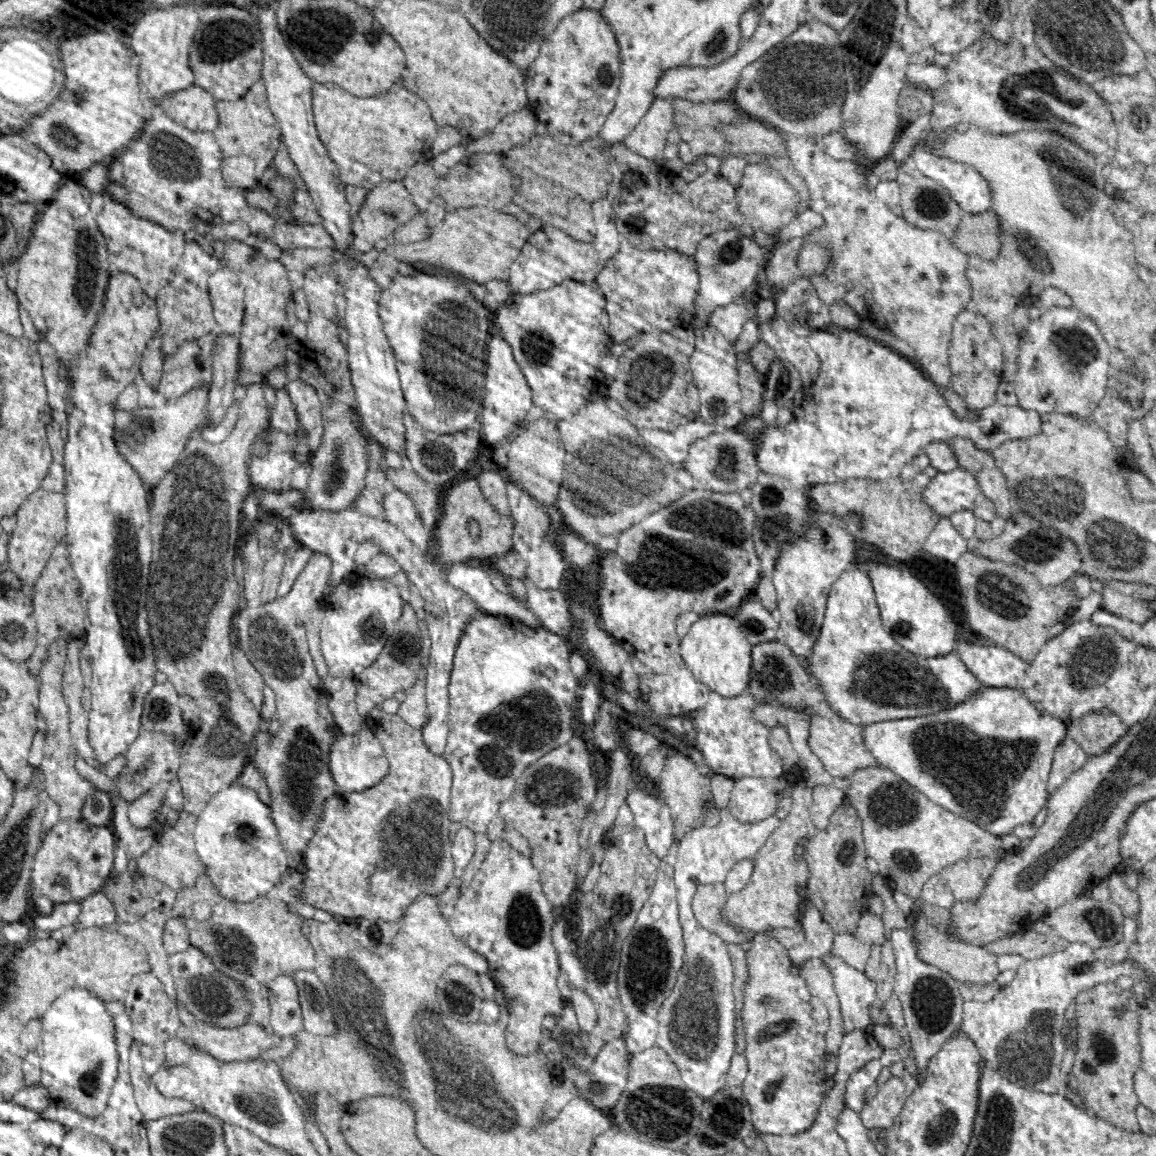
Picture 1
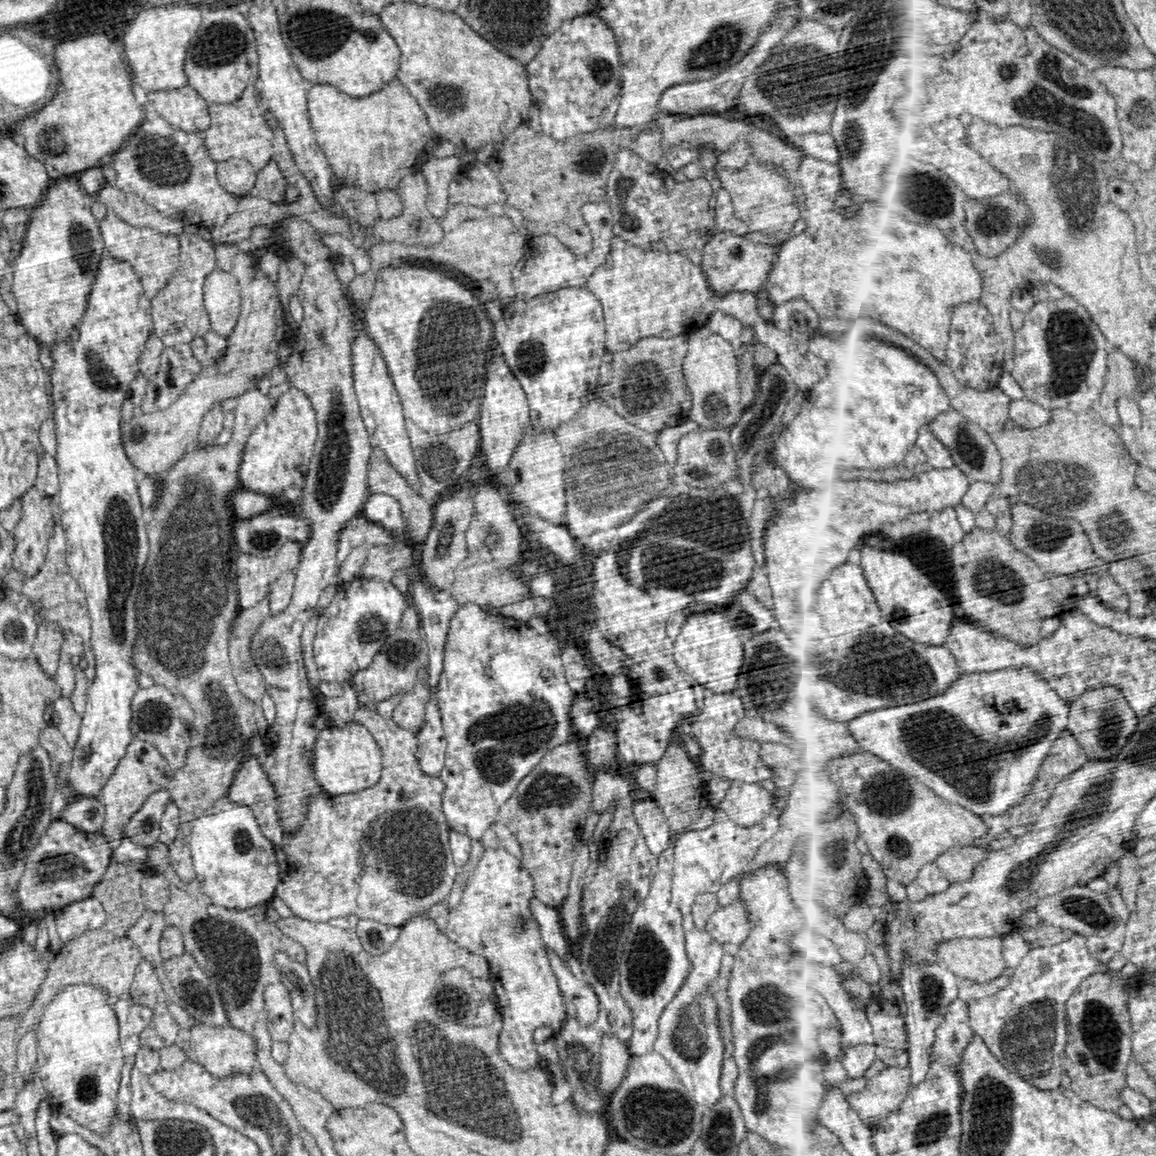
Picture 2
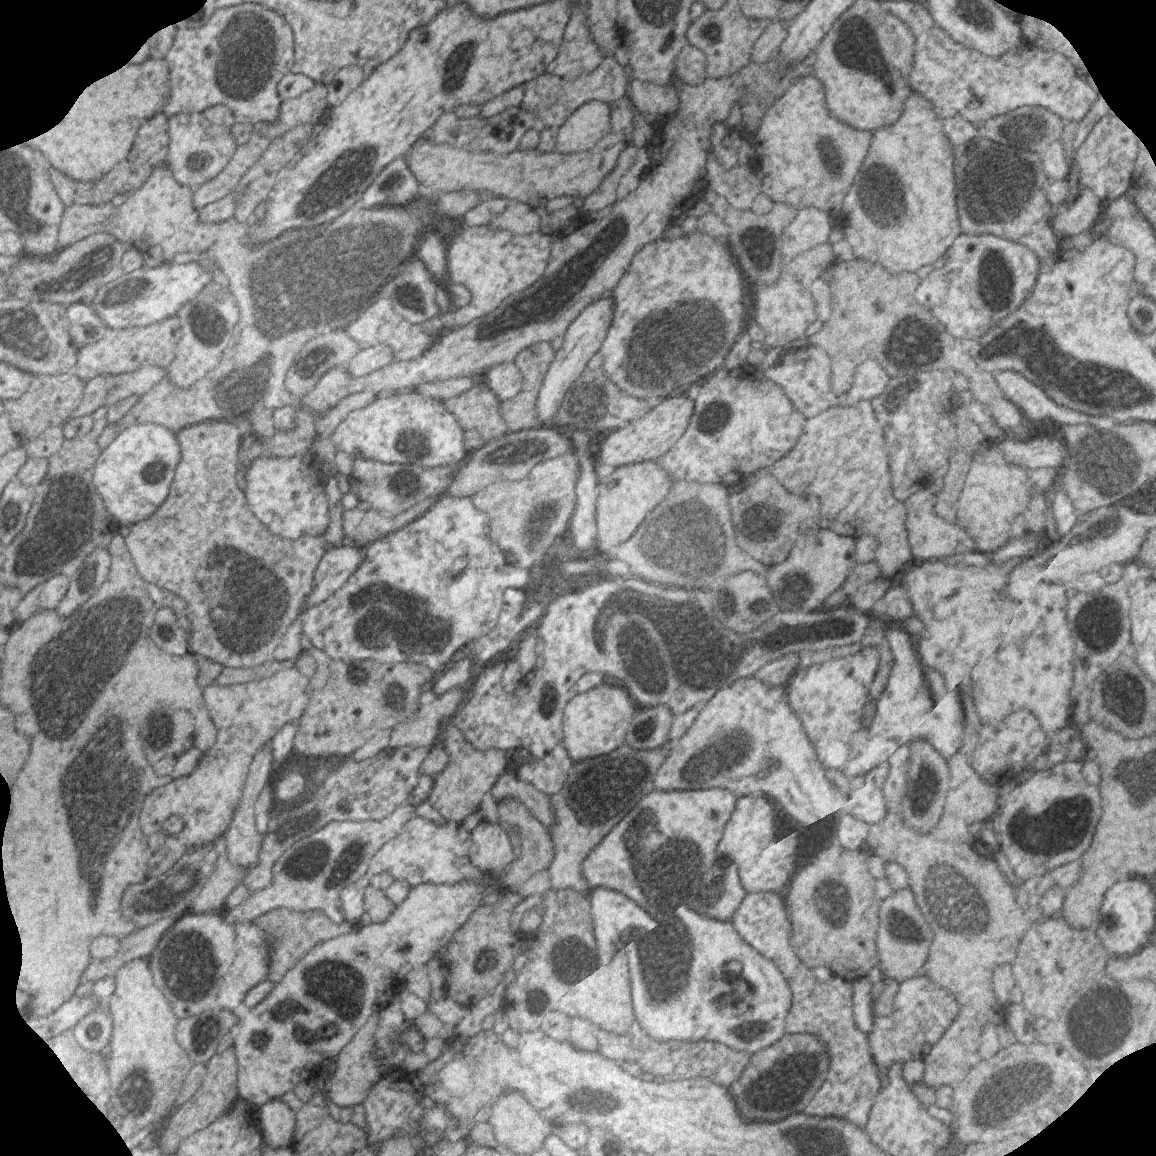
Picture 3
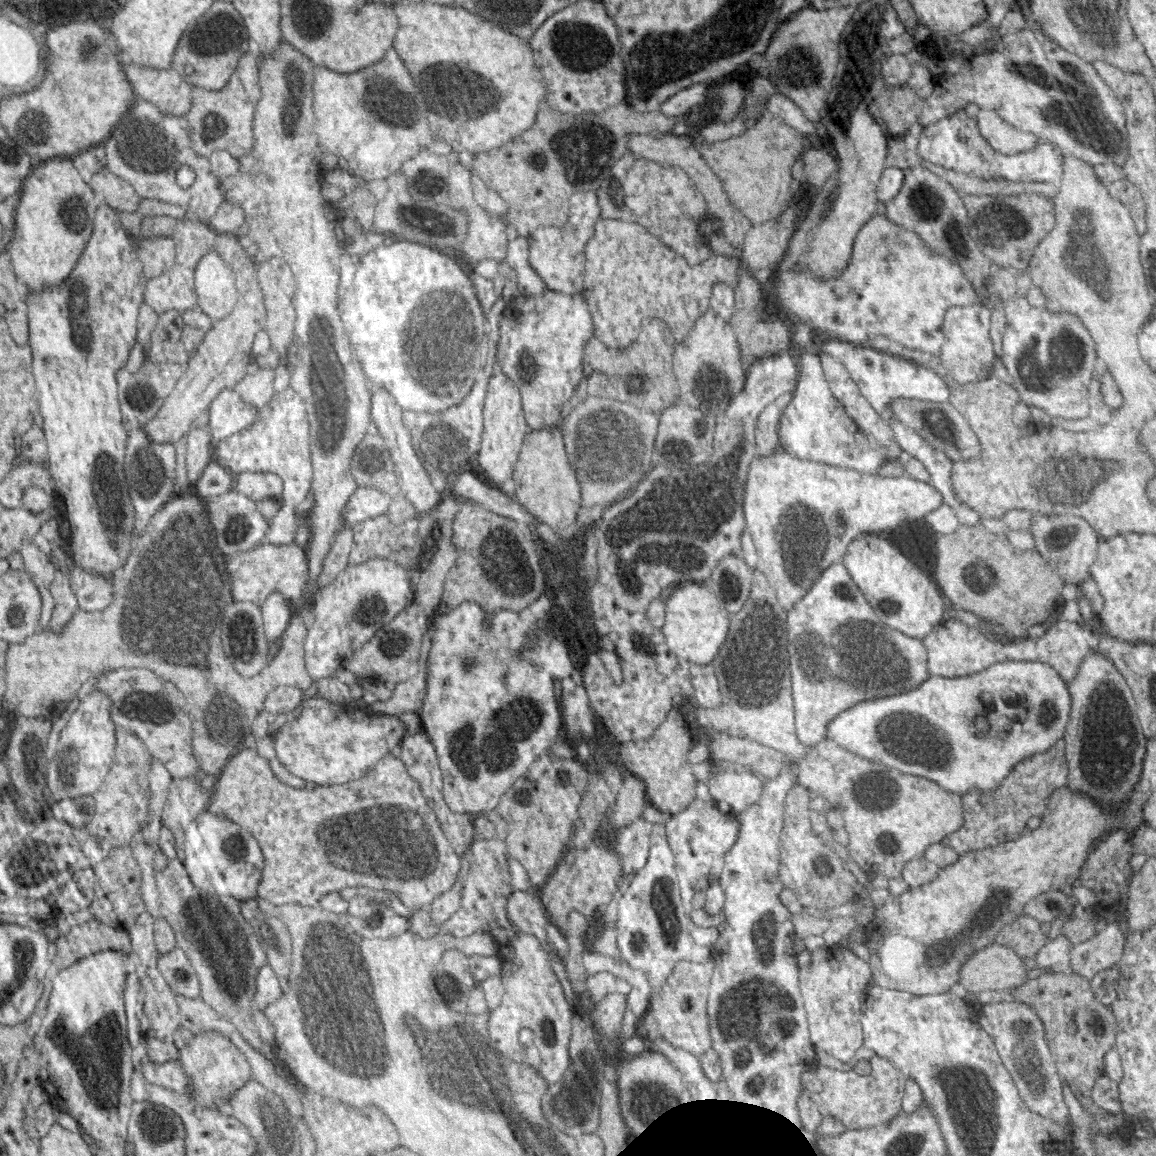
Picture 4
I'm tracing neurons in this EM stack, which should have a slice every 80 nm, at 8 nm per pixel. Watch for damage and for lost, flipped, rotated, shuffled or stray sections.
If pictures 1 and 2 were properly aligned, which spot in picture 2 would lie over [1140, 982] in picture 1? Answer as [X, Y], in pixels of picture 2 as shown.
[1141, 976]

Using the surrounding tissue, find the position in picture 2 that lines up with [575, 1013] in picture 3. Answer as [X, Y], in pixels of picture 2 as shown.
[928, 849]

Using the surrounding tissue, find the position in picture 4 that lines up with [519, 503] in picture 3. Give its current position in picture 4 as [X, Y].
[481, 565]

